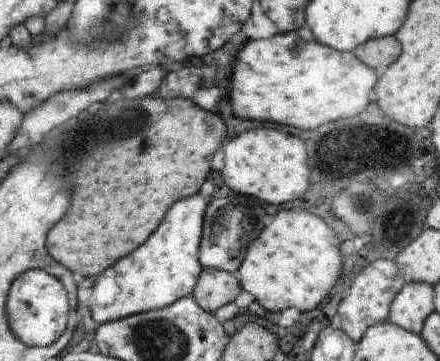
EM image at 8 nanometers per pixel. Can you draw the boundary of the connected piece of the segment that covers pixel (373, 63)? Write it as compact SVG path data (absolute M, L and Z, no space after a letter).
M395 35L375 38L354 48L353 53L371 69L384 74L384 71L393 63L402 49Z

